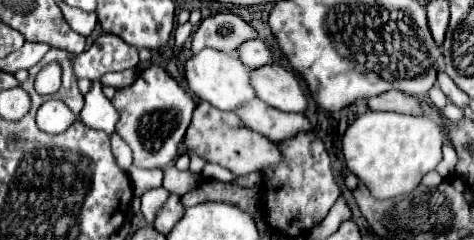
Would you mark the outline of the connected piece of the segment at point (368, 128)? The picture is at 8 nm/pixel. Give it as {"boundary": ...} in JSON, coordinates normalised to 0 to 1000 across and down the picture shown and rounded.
{"boundary":[[[772,467],[734,525],[722,575],[730,700],[776,775],[781,808],[802,833],[869,800],[895,725],[916,708],[932,667],[941,542],[907,483],[861,483],[835,467]]]}

